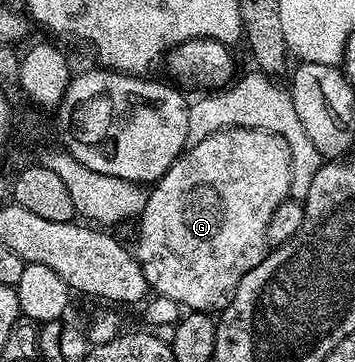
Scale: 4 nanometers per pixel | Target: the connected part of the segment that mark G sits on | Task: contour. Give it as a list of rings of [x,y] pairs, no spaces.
[[[233,128],[232,130],[222,130],[216,134],[205,136],[201,144],[187,146],[179,154],[175,162],[164,174],[154,183],[153,189],[148,193],[147,203],[142,214],[137,219],[139,225],[139,243],[133,246],[133,253],[139,259],[141,272],[145,272],[145,280],[148,287],[161,297],[168,297],[170,300],[179,302],[183,308],[191,312],[222,312],[231,303],[241,280],[250,270],[257,268],[261,260],[269,253],[269,243],[267,240],[267,229],[269,220],[273,220],[273,212],[277,212],[277,204],[288,201],[291,193],[291,157],[289,156],[289,144],[281,140],[268,130],[250,130],[249,128]]]

